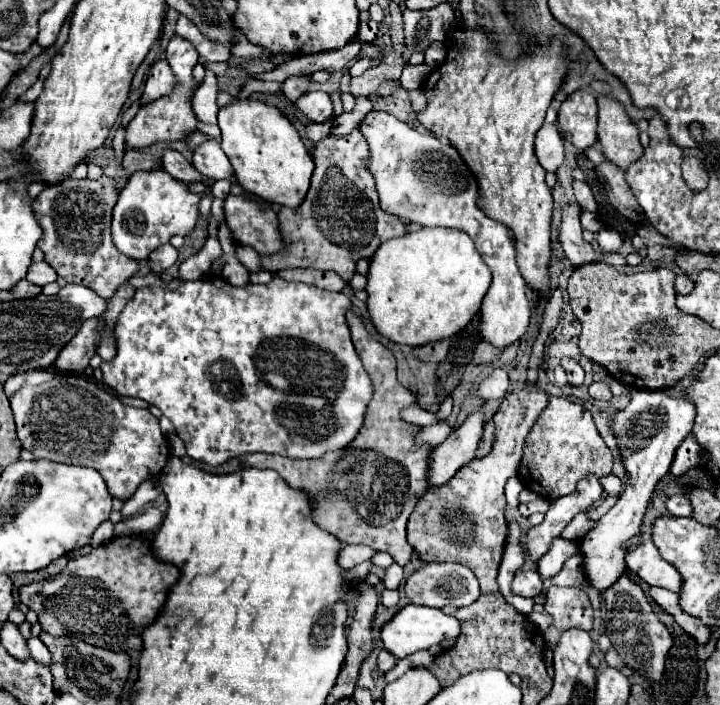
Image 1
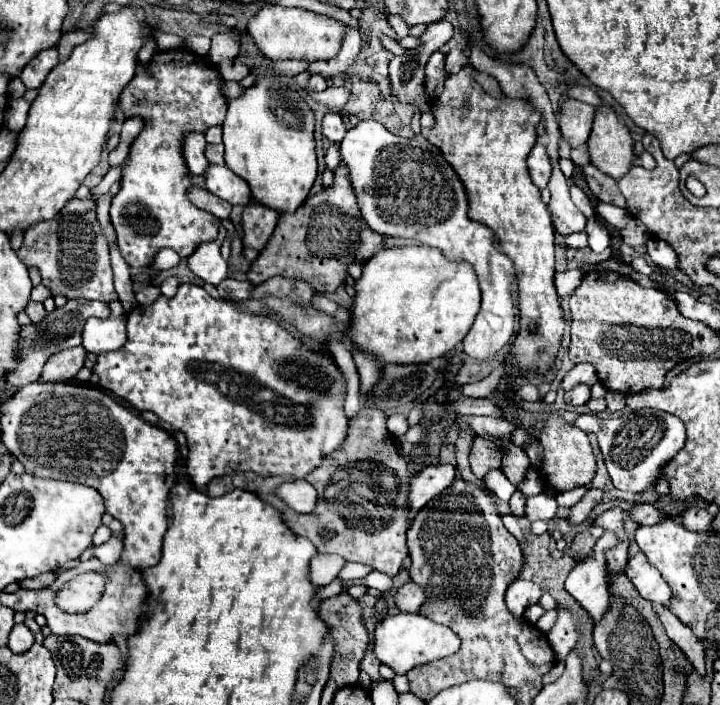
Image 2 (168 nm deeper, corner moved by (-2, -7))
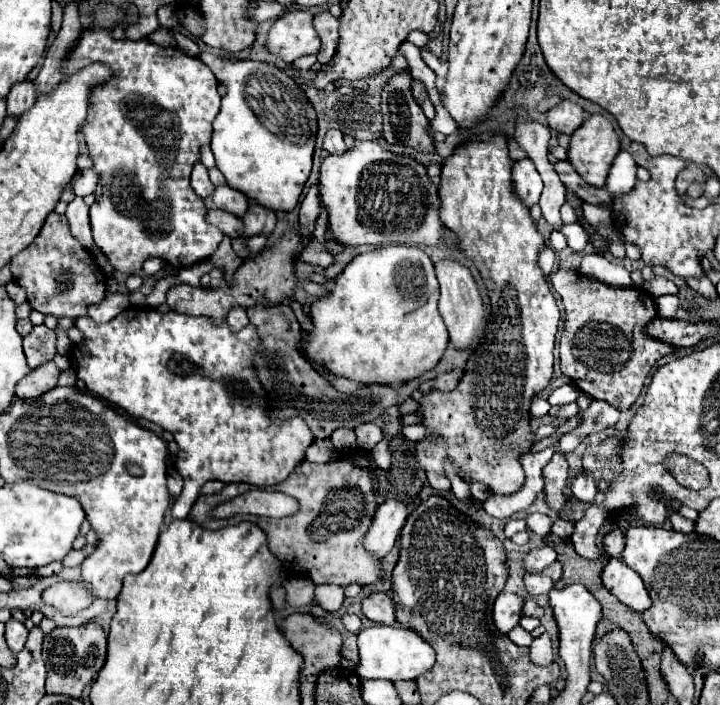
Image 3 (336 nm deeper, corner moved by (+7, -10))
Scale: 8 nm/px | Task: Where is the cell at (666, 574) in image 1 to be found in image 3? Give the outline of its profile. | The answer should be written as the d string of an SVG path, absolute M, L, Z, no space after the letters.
M610 559L604 573L602 583L608 591L612 591L622 603L626 603L634 611L646 611L650 609L650 595L646 591L646 585L642 583L642 577L630 569L622 559Z

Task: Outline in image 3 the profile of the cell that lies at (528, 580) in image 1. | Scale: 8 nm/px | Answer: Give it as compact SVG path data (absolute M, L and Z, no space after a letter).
M500 593L494 603L494 623L502 633L514 629L522 615L524 599L516 593Z

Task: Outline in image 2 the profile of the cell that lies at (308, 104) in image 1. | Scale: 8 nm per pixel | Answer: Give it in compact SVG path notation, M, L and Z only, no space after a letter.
M325 114L325 118L323 118L323 134L325 134L325 138L329 138L331 142L341 142L345 132L347 132L347 128L345 128L339 114Z

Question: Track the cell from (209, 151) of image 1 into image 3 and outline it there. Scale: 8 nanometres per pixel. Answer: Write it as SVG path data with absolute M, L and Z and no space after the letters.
M216 185L214 193L212 193L212 201L218 209L228 211L232 215L242 217L248 209L248 197L242 195L240 191L228 187L228 185Z

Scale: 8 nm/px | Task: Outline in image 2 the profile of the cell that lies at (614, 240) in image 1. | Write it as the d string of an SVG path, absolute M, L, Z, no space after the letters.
M597 216L587 220L585 232L587 232L587 238L589 238L589 248L593 252L603 252L609 246L609 242L611 242L611 236L609 236L607 228L603 226L603 222Z

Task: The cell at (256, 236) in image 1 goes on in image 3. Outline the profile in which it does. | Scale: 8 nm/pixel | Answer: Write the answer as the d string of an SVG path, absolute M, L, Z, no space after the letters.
M250 205L250 209L246 211L246 215L242 217L242 223L246 227L246 235L242 235L244 239L266 233L270 235L274 225L276 225L276 213L272 209L266 209L262 205Z

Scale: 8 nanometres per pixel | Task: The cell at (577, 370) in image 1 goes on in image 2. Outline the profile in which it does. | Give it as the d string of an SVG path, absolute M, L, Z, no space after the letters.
M579 384L573 390L565 392L565 402L571 406L581 406L587 400L589 400L589 386L585 386L585 384Z

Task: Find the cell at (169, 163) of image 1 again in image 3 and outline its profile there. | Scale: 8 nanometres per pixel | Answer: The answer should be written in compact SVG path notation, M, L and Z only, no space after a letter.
M208 209L206 221L208 221L210 225L218 227L222 233L226 233L226 235L230 235L230 237L240 237L242 231L244 231L240 217L230 215L230 213L222 211L222 209Z

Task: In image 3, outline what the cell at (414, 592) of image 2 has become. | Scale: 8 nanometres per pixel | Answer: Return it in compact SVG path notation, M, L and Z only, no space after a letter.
M374 593L368 599L362 601L362 611L368 619L384 623L384 625L394 625L396 623L396 611L394 611L394 601L388 593Z

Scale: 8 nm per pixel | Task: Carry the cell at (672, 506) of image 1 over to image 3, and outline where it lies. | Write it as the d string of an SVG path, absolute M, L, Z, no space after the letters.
M616 527L614 531L610 531L606 537L604 537L604 547L606 551L610 553L610 557L620 557L622 555L622 549L624 549L624 535L626 531L622 531L620 527Z

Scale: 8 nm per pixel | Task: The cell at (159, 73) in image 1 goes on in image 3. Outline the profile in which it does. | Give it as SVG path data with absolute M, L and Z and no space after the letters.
M86 169L86 171L78 171L72 179L74 183L74 193L80 195L80 197L86 197L90 193L96 191L96 185L98 185L98 175L94 169Z

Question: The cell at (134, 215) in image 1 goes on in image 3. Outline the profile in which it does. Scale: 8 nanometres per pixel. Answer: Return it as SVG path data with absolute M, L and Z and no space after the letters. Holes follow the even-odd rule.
M98 5L92 29L82 33L68 61L64 63L66 75L72 75L80 67L86 67L94 61L102 61L114 71L112 81L94 89L90 97L88 119L82 125L88 153L94 159L94 171L98 171L102 183L98 201L90 207L94 243L108 255L112 267L122 273L140 273L142 263L148 257L160 257L172 267L182 269L208 259L224 237L222 231L206 223L204 201L190 187L192 165L200 159L200 147L210 143L212 123L220 111L222 97L218 95L218 79L198 57L190 57L178 47L160 47L148 39L114 41L110 37L110 29L120 21L122 17L114 5ZM150 141L170 141L170 149L154 147Z

